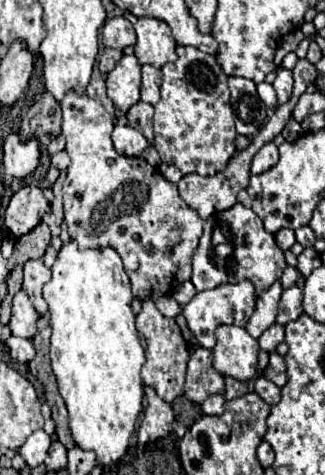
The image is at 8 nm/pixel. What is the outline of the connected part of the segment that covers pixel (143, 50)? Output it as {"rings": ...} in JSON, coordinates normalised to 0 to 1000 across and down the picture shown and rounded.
{"rings":[[[428,38],[415,51],[422,93],[415,118],[434,135],[465,135],[495,143],[514,131],[545,126],[538,84],[526,76],[526,59],[483,38]]]}

